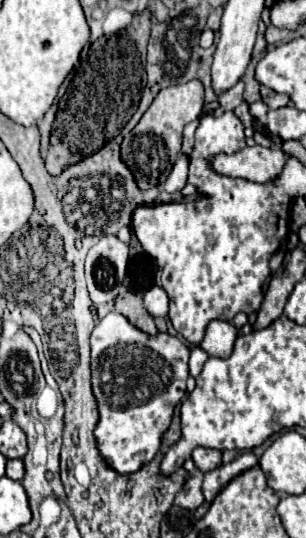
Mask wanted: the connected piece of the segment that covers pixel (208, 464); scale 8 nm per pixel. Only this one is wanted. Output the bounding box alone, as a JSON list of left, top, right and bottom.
[192,448,222,472]

